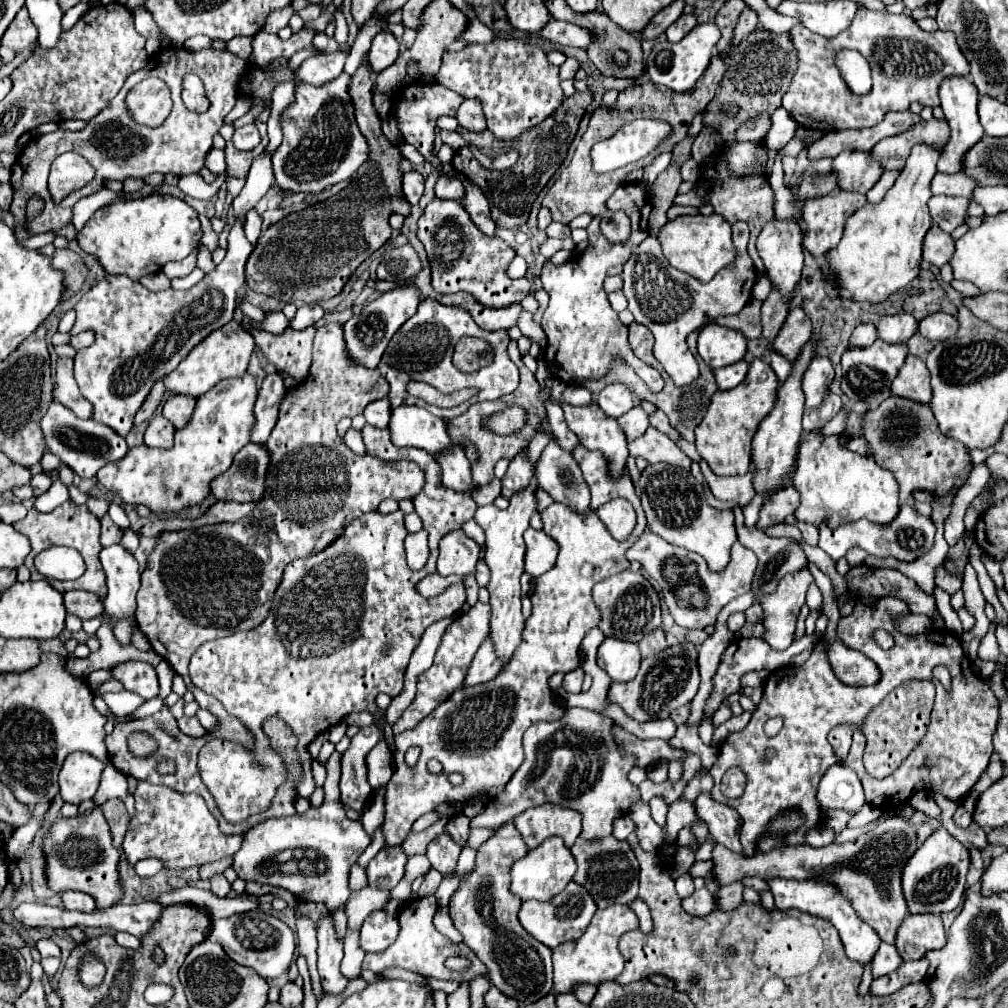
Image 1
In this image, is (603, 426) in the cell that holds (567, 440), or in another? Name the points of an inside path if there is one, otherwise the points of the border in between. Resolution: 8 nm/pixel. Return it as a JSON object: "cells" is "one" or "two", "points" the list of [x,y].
{"cells":"two","points":[[560,403],[565,412],[565,421],[567,421],[569,429],[579,437],[580,444]]}

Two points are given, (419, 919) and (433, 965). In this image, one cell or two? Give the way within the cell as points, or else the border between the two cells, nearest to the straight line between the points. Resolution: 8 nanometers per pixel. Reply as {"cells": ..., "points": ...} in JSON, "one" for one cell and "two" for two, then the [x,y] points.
{"cells":"one","points":[[428,942]]}

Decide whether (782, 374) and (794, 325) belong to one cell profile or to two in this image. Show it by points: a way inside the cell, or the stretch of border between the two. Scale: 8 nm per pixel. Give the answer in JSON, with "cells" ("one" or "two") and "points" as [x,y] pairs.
{"cells":"two","points":[[771,345],[775,351],[779,352],[781,355],[783,355],[783,357],[785,357],[787,360],[791,362]]}

